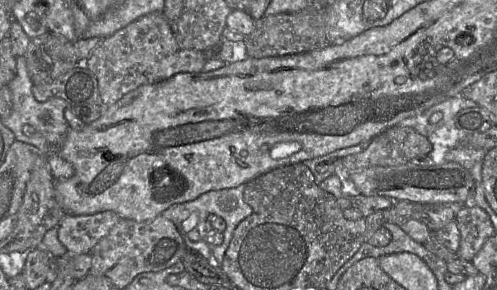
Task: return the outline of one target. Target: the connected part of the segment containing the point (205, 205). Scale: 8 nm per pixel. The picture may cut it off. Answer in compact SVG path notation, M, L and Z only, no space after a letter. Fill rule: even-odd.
M243 184L237 187L208 191L200 195L195 200L174 204L168 207L161 213L161 216L166 219L169 219L176 225L177 229L179 230L180 234L184 239L187 249L193 250L201 254L208 260L212 253L214 263L217 266L221 266L225 252L232 239L235 228L242 220L244 220L253 213L253 208L248 205L243 198L245 186L246 184ZM211 214L220 216L226 222L226 229L223 232L224 240L220 245L215 247L211 247L206 242L206 235L208 231L212 229L210 227L208 218Z

